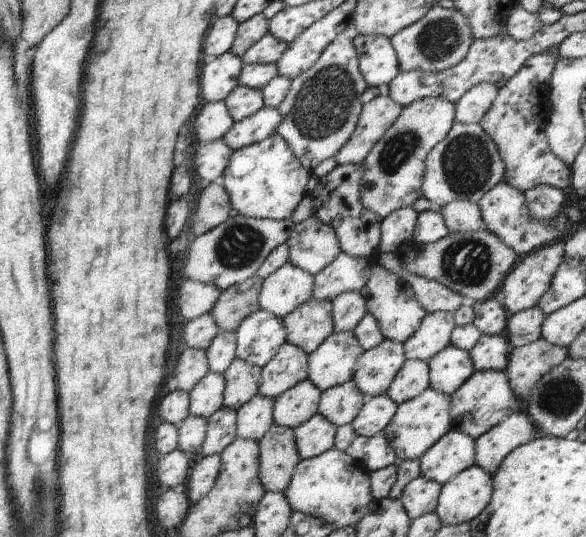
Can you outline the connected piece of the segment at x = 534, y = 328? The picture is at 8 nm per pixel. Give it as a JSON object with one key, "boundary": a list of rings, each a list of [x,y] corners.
{"boundary":[[[538,306],[511,314],[504,331],[510,349],[519,348],[540,339],[544,318],[545,315]]]}

